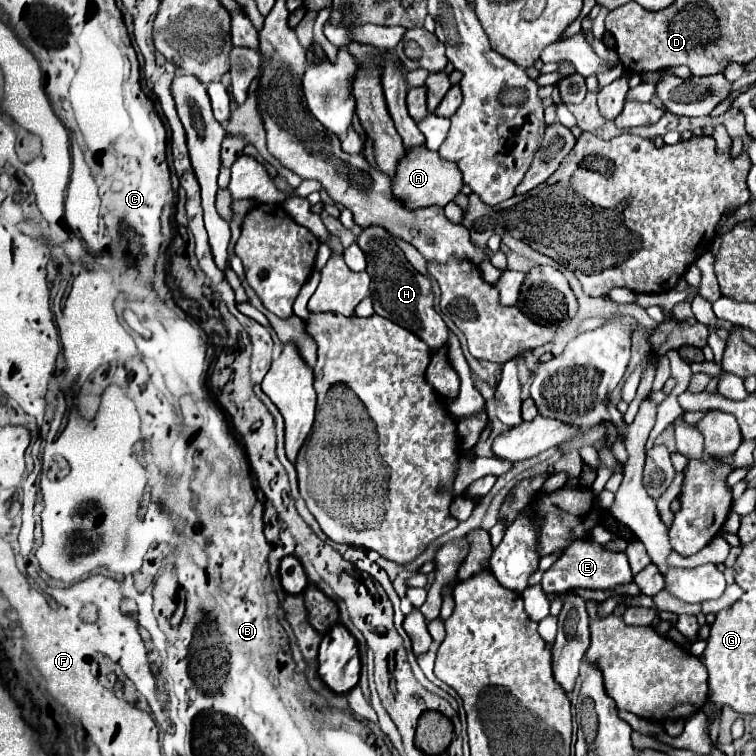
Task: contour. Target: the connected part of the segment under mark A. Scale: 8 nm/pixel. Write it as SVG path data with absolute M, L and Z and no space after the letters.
M425 146L407 150L405 158L399 162L397 176L393 178L393 192L397 198L401 198L409 208L419 206L445 206L455 198L455 194L461 190L463 178L459 174L459 166L455 162L443 160L437 152L427 150Z

